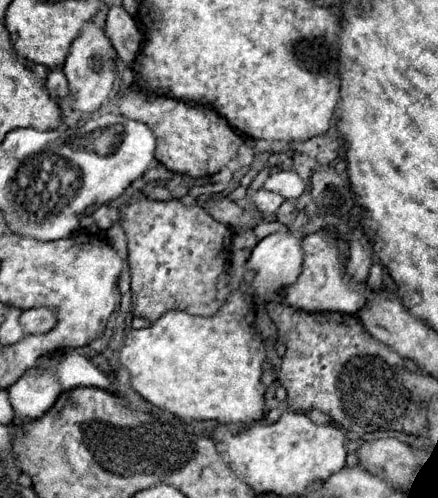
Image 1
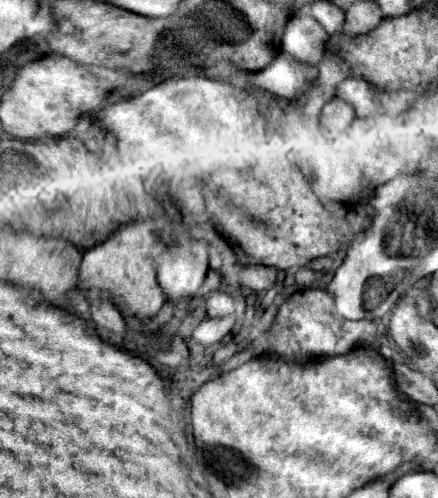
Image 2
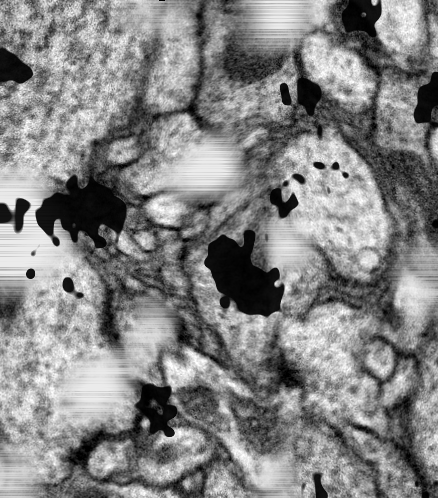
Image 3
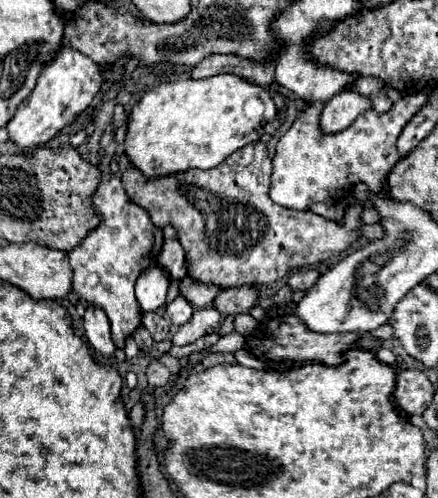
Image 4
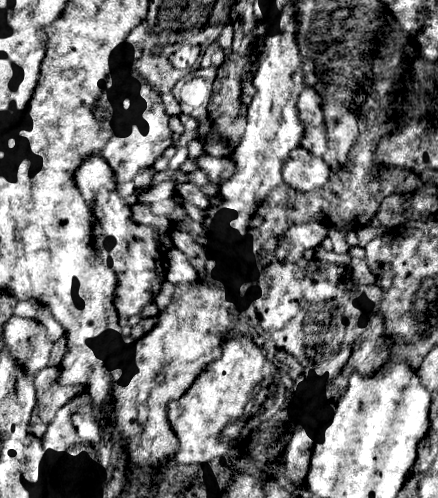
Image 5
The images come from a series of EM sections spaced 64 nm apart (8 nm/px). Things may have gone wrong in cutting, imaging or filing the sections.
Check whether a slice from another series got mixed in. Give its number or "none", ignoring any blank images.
5

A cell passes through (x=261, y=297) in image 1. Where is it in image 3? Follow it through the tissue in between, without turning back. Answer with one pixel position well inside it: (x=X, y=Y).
(x=164, y=209)

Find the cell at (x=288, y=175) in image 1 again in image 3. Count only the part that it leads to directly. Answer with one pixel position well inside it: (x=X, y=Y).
(x=123, y=243)

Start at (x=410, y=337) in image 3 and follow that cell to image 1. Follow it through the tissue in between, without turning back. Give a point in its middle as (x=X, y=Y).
(x=73, y=370)

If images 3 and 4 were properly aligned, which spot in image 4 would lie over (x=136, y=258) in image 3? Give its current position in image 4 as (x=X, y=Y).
(x=199, y=329)

